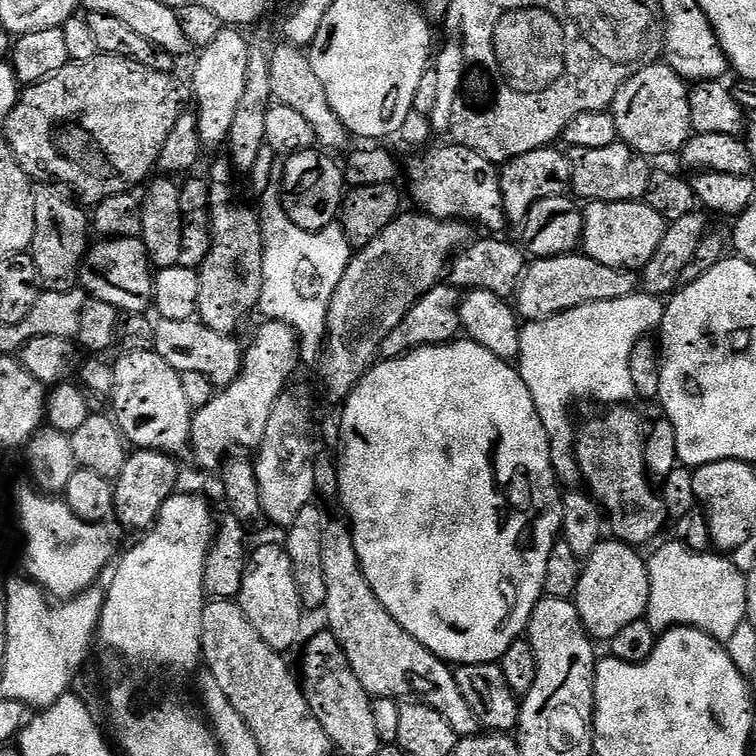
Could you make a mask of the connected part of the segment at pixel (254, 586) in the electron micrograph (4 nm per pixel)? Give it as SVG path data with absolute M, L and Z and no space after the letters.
M264 544L251 553L248 568L242 578L242 590L238 597L240 609L250 618L254 630L262 634L262 642L275 652L288 654L300 636L306 609L300 601L298 582L294 578L294 566L287 547Z

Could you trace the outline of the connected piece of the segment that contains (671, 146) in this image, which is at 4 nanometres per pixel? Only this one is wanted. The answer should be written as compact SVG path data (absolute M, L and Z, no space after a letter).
M657 62L635 72L618 90L610 109L620 140L649 158L679 153L693 135L689 91L684 77L666 62Z

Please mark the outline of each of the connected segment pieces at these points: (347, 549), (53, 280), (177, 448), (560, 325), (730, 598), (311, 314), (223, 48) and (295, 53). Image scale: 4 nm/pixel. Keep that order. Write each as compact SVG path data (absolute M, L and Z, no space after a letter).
M333 523L330 535L324 547L324 569L326 570L326 602L322 609L328 615L327 631L332 632L342 646L350 668L358 674L358 680L373 698L390 698L400 702L416 702L430 706L454 726L457 737L475 736L481 731L482 725L472 713L462 690L456 681L456 673L445 661L439 660L434 653L418 638L414 638L401 624L382 606L382 602L374 594L370 582L360 565L356 553L356 544L352 541L351 531L340 524Z
M48 188L35 189L36 205L34 206L34 242L30 255L34 258L34 266L42 274L45 285L68 286L80 274L80 266L88 254L90 239L90 216L79 203L71 204L64 196L51 192Z
M155 350L130 352L119 358L120 361L111 365L114 382L110 408L125 441L136 448L152 448L156 452L180 454L183 448L185 451L192 439L194 409L190 402L186 402L180 373L173 370Z
M637 290L626 298L574 306L574 310L559 312L545 320L529 320L521 327L518 371L522 382L526 382L526 390L530 390L530 398L534 398L538 418L542 418L542 426L550 442L550 458L556 479L561 485L576 486L582 480L576 457L577 429L574 424L572 428L572 407L579 400L597 400L604 404L600 406L624 406L631 401L628 399L636 396L634 378L630 378L630 350L634 350L637 342L651 333L648 332L651 328L652 331L659 329L664 317L664 306L665 301L661 297Z
M677 542L677 544L662 545L652 557L650 555L647 557L646 563L648 565L648 573L650 574L650 602L648 603L646 619L650 622L650 626L656 628L657 633L663 634L669 628L697 628L706 634L710 634L716 640L727 642L734 635L734 630L738 630L738 626L742 626L746 622L746 572L743 567L739 568L732 561L732 558L729 558L727 555L717 554L712 550L695 552L694 550L690 550L687 544Z
M279 187L268 188L258 203L260 225L264 234L264 265L262 266L262 294L259 315L281 320L294 329L298 337L298 356L312 366L319 365L324 354L328 330L328 311L334 290L342 282L351 262L354 249L339 223L317 232L302 230L290 222L284 209Z
M225 26L210 42L210 46L199 49L196 65L192 68L192 92L196 95L194 111L198 118L198 134L200 143L205 149L227 145L230 125L234 122L234 113L238 111L238 102L242 99L242 90L246 90L246 62L250 62L248 36L239 27Z
M287 42L277 43L270 58L270 86L275 103L293 107L294 110L298 110L298 114L302 114L302 118L306 118L306 122L310 122L310 127L314 129L316 144L321 149L332 154L337 154L336 152L344 154L349 151L348 127L342 122L342 118L338 118L338 114L334 114L330 98L326 98L326 86L322 86L318 74L314 74L312 57L305 49Z

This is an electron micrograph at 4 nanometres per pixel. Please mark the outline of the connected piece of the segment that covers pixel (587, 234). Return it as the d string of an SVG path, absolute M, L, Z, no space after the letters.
M638 200L622 202L591 201L583 209L583 255L602 262L602 266L642 270L654 258L654 250L662 246L666 222L658 210Z

